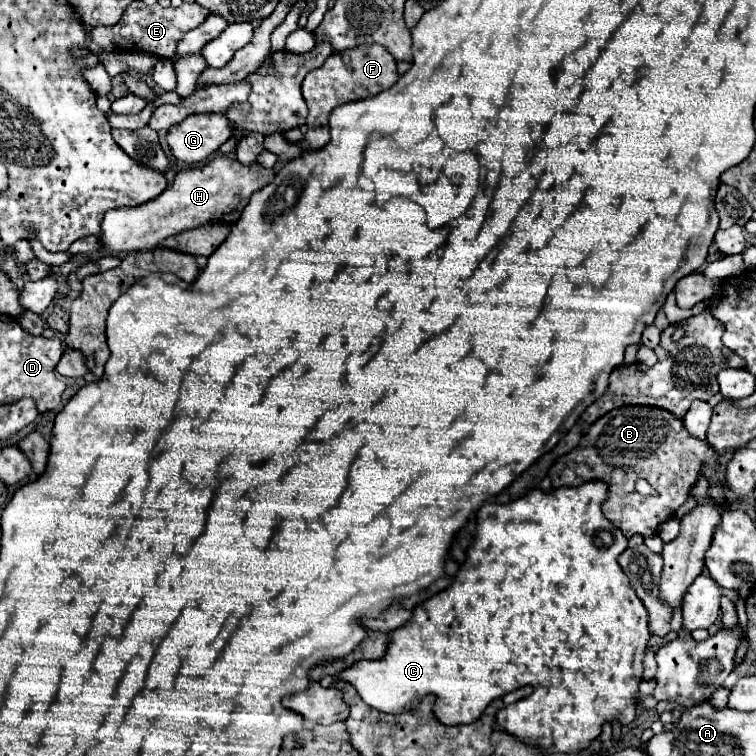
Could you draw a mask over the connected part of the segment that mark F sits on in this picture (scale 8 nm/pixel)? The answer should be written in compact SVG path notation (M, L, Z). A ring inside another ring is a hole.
M380 44L358 46L352 50L334 52L320 68L308 72L308 76L302 82L302 94L304 94L304 100L308 104L308 120L306 120L308 132L304 134L308 148L318 150L330 142L328 116L336 106L352 102L352 100L362 100L362 98L374 96L378 92L384 92L390 86L394 86L396 80L398 80L396 60Z

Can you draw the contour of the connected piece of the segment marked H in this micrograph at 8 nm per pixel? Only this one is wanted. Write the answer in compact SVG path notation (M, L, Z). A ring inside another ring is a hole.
M258 132L246 134L236 148L236 158L218 156L210 164L200 168L182 170L174 184L170 184L158 198L144 206L110 210L102 222L102 250L110 254L126 254L138 250L152 250L168 236L176 236L184 230L200 228L208 222L234 224L240 212L248 204L250 196L274 180L274 170L266 170L256 162L256 156L264 150L264 136ZM250 164L250 166L244 166Z

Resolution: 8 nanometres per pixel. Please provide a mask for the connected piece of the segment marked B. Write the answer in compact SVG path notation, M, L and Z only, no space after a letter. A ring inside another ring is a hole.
M626 406L596 420L582 436L580 444L552 464L548 476L554 490L564 486L576 488L594 480L604 482L608 486L608 498L602 504L602 514L630 538L634 534L656 534L658 526L686 502L700 474L710 478L716 466L718 454L708 444L692 438L688 430L684 430L680 418L650 406ZM638 478L648 480L648 484L658 490L658 496L638 494L634 490Z

